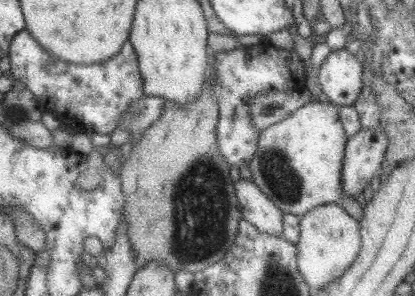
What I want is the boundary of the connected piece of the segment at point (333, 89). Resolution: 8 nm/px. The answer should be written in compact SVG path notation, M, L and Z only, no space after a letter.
M334 49L318 68L318 84L334 106L350 106L363 87L362 65L357 55L346 49Z

